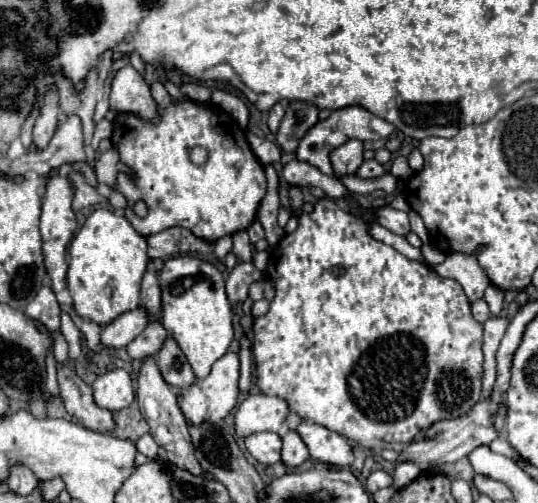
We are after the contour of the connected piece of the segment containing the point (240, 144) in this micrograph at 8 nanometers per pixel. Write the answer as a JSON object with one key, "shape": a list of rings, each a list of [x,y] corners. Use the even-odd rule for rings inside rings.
{"shape":[[[161,82],[151,84],[151,94],[161,118],[157,124],[133,112],[119,114],[113,124],[111,142],[117,146],[121,162],[131,166],[137,174],[137,180],[129,180],[123,172],[117,174],[119,182],[115,182],[115,190],[127,198],[125,218],[141,236],[151,236],[171,226],[183,226],[209,242],[247,228],[257,214],[267,182],[263,164],[249,150],[249,142],[239,124],[221,108],[197,104],[187,98],[171,98]],[[195,146],[207,150],[207,162],[203,166],[193,164],[189,158]],[[137,200],[149,206],[145,218],[133,214]]]}

